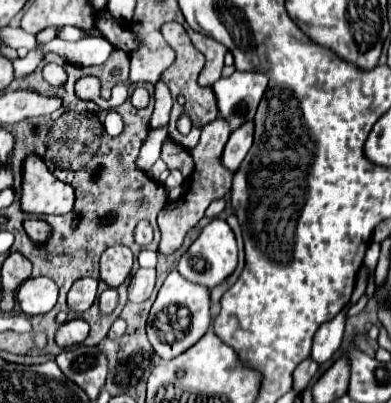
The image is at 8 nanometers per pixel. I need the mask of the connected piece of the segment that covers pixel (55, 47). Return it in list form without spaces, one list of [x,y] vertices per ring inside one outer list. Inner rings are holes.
[[[53,39],[51,43],[41,45],[43,57],[47,53],[57,53],[65,61],[83,65],[83,67],[105,63],[105,59],[109,59],[111,51],[113,51],[113,45],[105,39],[82,39],[76,42]]]

